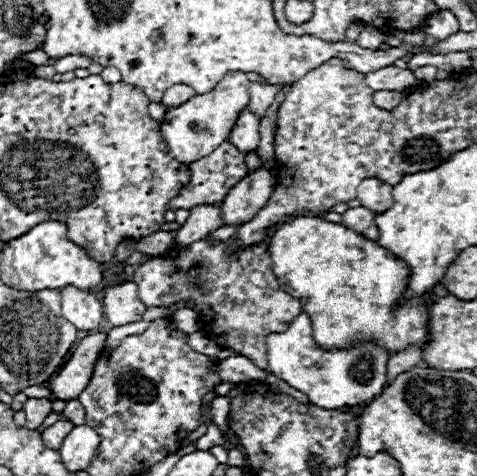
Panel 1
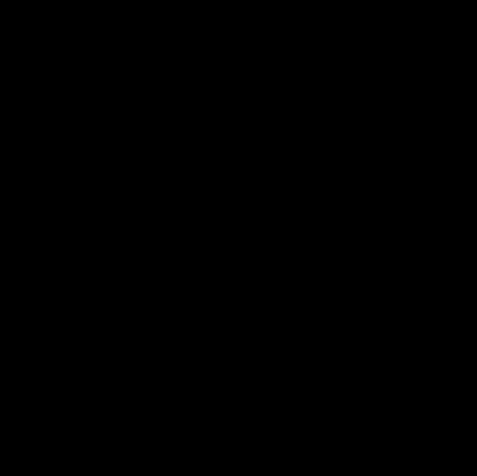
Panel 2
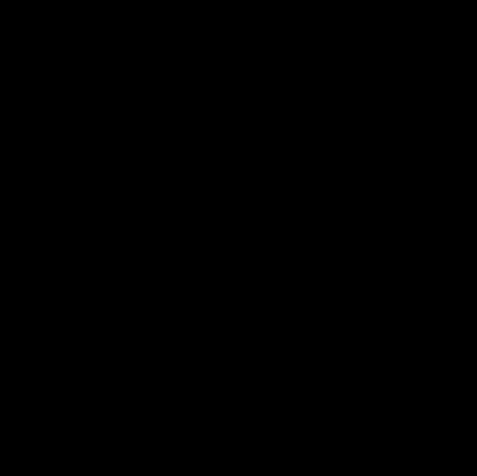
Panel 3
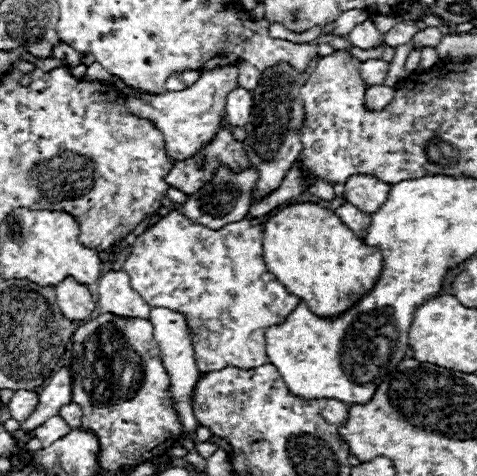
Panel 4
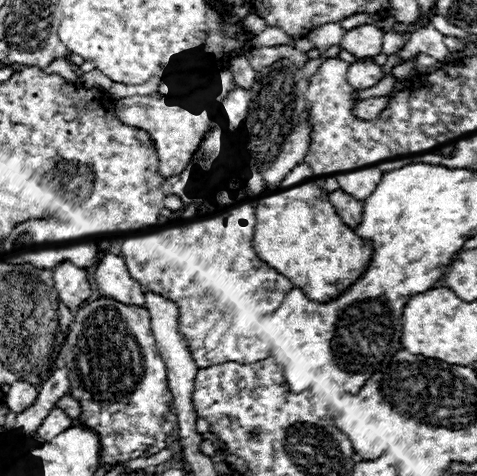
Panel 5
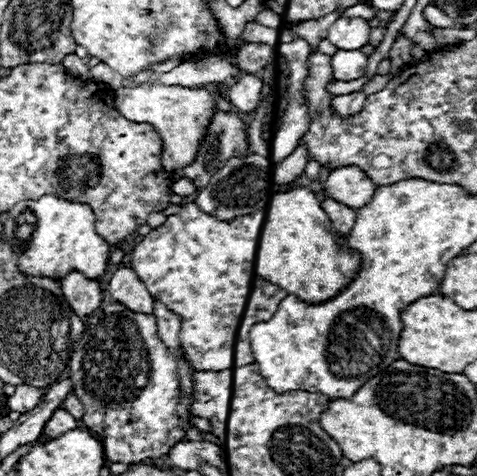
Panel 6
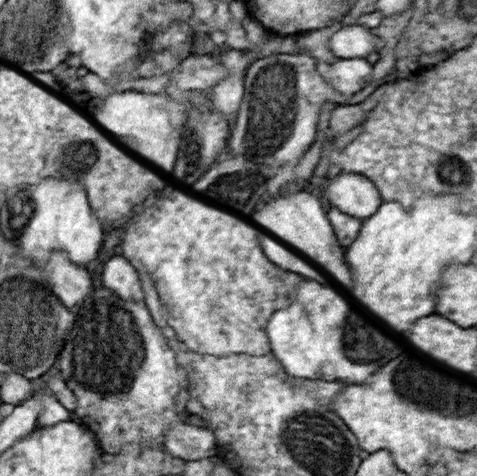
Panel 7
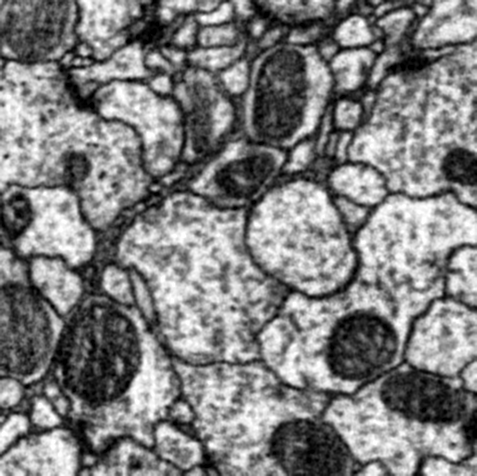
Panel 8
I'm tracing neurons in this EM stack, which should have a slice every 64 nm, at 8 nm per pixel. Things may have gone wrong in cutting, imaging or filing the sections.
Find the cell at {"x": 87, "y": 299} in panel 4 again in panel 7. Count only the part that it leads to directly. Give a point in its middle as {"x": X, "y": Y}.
{"x": 73, "y": 284}

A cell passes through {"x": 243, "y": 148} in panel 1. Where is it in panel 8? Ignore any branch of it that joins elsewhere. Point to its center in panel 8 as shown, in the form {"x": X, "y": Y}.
{"x": 236, "y": 81}

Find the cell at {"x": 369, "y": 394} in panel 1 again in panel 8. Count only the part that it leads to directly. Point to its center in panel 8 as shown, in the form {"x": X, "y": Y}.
{"x": 331, "y": 345}

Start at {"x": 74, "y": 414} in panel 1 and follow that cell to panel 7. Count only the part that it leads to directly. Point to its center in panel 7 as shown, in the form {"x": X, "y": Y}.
{"x": 61, "y": 391}

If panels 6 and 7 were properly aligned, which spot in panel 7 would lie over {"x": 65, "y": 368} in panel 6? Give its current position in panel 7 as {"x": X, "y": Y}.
{"x": 57, "y": 360}

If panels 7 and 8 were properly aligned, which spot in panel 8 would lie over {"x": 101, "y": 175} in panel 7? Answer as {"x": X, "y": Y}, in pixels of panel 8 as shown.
{"x": 93, "y": 187}

